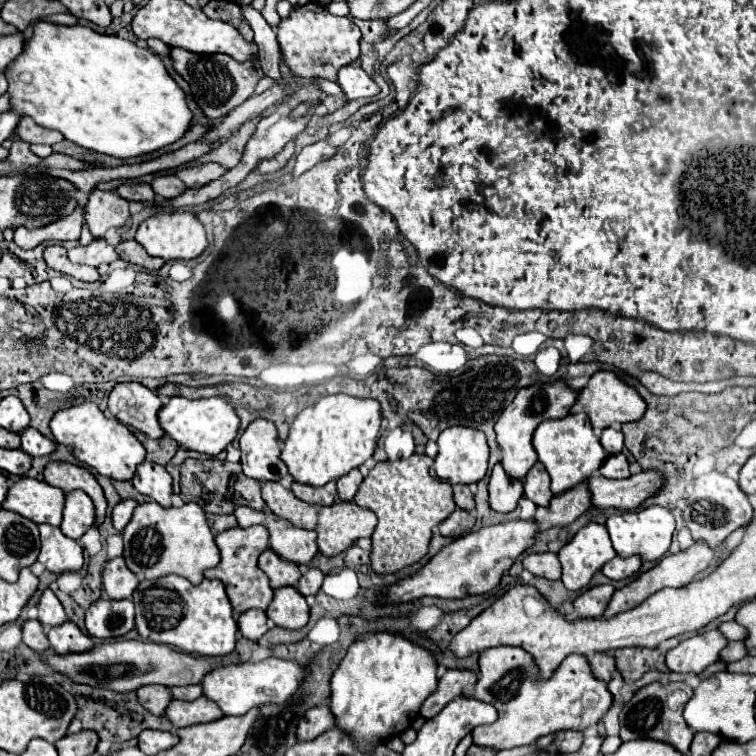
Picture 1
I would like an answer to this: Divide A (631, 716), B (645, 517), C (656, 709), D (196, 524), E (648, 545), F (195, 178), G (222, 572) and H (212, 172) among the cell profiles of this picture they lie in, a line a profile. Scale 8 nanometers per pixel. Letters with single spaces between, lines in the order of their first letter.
A C
B E
D
F H
G

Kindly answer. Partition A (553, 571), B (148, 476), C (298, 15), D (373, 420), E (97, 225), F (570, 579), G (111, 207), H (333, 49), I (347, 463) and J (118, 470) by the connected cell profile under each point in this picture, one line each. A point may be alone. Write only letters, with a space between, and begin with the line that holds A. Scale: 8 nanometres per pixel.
A
B
C H
D I
E G
F
J

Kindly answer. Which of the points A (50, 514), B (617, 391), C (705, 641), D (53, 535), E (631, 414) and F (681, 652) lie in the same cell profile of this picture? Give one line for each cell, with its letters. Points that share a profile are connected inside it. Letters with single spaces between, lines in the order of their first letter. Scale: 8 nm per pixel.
A
B E
C F
D

